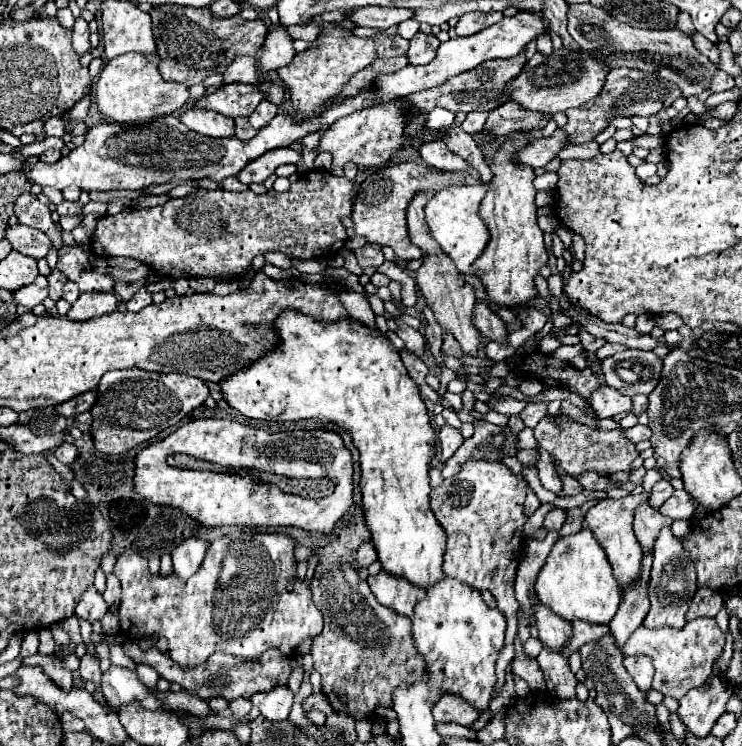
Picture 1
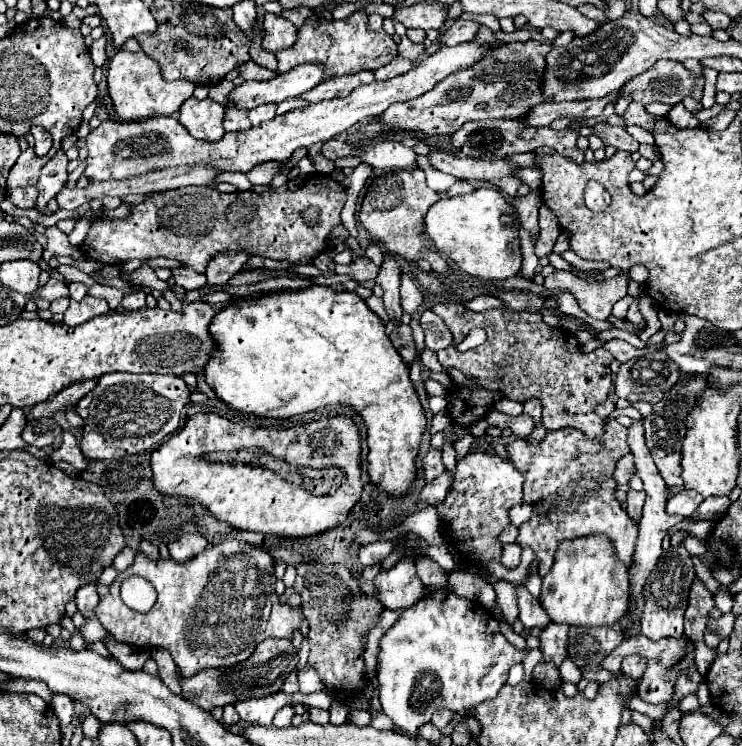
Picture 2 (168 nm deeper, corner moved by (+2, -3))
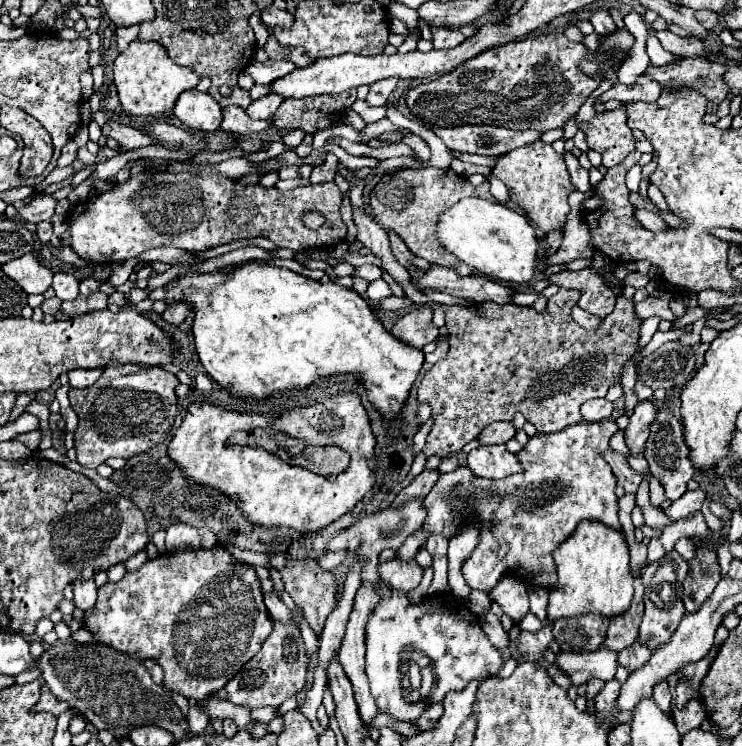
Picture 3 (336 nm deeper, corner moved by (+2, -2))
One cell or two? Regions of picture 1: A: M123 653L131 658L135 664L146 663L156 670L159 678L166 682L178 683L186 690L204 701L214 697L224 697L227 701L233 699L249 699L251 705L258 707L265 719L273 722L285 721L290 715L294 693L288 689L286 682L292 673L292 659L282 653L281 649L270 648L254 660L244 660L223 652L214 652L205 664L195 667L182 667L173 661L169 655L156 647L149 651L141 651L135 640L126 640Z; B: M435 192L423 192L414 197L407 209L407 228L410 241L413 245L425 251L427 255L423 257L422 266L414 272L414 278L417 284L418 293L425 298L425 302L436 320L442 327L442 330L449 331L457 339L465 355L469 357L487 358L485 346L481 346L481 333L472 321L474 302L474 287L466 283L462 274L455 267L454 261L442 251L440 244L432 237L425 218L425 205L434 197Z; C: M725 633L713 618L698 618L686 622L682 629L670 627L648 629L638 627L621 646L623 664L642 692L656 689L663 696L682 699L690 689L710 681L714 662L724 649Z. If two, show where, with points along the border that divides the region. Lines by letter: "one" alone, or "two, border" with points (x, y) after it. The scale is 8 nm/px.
A: two, border (285, 685), (281, 683), (265, 692), (256, 692), (249, 699)
B: one
C: two, border (623, 658), (631, 654), (645, 654), (649, 658), (653, 667), (651, 687)

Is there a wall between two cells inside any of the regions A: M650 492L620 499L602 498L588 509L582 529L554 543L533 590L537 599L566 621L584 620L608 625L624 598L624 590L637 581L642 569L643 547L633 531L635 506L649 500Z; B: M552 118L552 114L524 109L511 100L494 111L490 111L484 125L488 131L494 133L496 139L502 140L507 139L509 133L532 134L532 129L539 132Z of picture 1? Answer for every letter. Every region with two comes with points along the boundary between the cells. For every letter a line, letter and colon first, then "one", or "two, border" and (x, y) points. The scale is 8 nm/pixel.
A: two, border (582, 528), (586, 527), (603, 549), (612, 574), (623, 590)
B: one

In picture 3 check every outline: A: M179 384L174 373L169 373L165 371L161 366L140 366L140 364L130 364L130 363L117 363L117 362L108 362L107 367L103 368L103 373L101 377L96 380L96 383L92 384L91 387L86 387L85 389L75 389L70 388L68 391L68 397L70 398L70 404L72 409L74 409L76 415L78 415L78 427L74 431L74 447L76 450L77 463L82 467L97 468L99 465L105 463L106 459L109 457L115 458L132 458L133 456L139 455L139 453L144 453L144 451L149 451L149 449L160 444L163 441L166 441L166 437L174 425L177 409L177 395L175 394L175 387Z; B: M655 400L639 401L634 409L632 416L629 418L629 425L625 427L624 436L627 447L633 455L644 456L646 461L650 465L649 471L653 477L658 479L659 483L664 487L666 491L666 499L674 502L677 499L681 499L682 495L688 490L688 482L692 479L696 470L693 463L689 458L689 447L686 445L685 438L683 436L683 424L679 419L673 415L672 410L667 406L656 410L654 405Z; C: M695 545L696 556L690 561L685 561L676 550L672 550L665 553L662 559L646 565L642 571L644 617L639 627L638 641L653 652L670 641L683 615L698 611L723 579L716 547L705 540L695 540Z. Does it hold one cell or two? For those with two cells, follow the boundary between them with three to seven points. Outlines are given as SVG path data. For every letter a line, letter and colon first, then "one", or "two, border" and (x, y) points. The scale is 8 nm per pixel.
A: one
B: two, border (659, 411), (649, 426), (648, 436), (643, 446), (643, 454)
C: two, border (687, 561), (688, 568), (682, 581), (681, 593), (681, 600), (686, 612)

